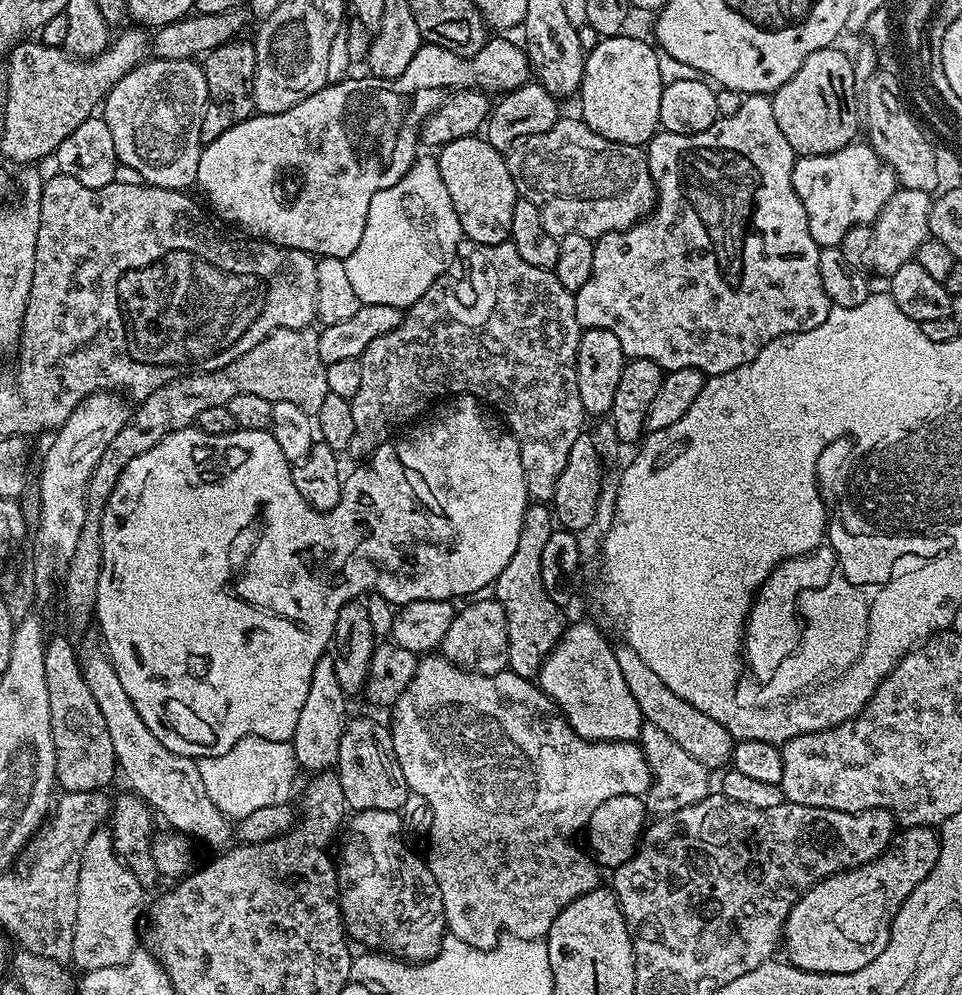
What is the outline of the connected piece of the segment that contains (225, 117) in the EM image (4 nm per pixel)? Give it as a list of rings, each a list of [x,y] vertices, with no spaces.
[[[229,42],[218,47],[203,57],[202,67],[206,86],[208,87],[208,107],[204,110],[202,130],[200,131],[201,145],[214,142],[226,134],[234,126],[253,115],[252,83],[254,82],[254,66],[256,65],[256,45]]]

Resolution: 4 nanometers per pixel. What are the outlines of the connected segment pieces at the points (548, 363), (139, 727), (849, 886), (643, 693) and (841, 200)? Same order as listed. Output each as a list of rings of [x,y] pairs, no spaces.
[[[510,242],[472,244],[469,249],[469,252],[461,251],[459,253],[458,263],[455,265],[460,280],[444,278],[432,283],[430,290],[426,290],[426,294],[422,294],[422,298],[418,298],[408,305],[402,322],[398,326],[394,326],[394,330],[390,330],[390,334],[382,334],[382,338],[374,338],[374,342],[370,342],[370,346],[366,346],[366,350],[358,358],[362,366],[362,383],[358,385],[358,394],[354,394],[351,401],[354,410],[354,435],[350,437],[347,455],[349,457],[364,456],[360,458],[371,457],[373,452],[378,451],[384,443],[393,439],[396,432],[394,431],[395,428],[401,427],[400,429],[403,429],[405,426],[411,425],[416,420],[414,419],[415,416],[419,412],[421,414],[427,413],[433,402],[439,401],[449,394],[467,394],[476,397],[477,400],[493,409],[496,407],[497,410],[495,409],[495,411],[499,413],[502,420],[502,415],[504,415],[505,421],[503,420],[503,423],[506,425],[507,431],[511,432],[518,442],[529,497],[536,502],[551,502],[554,498],[554,486],[558,486],[558,477],[562,475],[562,470],[570,458],[570,449],[573,448],[574,442],[578,442],[578,438],[585,431],[586,413],[582,406],[582,398],[578,394],[578,374],[576,373],[576,355],[578,354],[578,342],[582,331],[576,317],[576,298],[573,293],[566,290],[566,286],[562,286],[562,282],[558,282],[555,271],[530,266],[530,262],[522,262],[518,250]]]
[[[88,640],[84,644],[84,650],[82,646],[80,668],[83,671],[83,677],[86,678],[86,686],[90,686],[90,694],[94,694],[94,702],[98,702],[98,706],[102,710],[102,718],[106,718],[106,726],[110,730],[110,742],[114,742],[114,754],[119,771],[128,779],[127,787],[142,797],[153,813],[158,814],[159,819],[161,816],[168,823],[165,825],[169,829],[182,832],[185,836],[195,838],[197,841],[200,839],[202,843],[209,844],[212,848],[219,849],[221,846],[227,845],[229,843],[229,841],[227,842],[228,832],[230,836],[229,817],[225,816],[222,810],[218,810],[218,806],[214,806],[210,794],[206,794],[206,786],[202,782],[199,763],[193,757],[179,756],[166,750],[166,746],[162,746],[162,742],[158,742],[158,738],[154,738],[154,734],[148,729],[146,722],[142,722],[134,702],[130,702],[126,690],[123,689],[122,681],[118,679],[118,670],[114,670],[112,665],[112,659],[108,657],[107,651],[97,641],[96,644],[94,641]]]
[[[904,828],[877,860],[835,872],[800,897],[784,920],[782,952],[796,968],[846,974],[870,966],[886,950],[892,917],[901,900],[934,870],[940,837],[931,828]]]
[[[617,643],[615,650],[618,670],[622,670],[626,686],[630,686],[630,694],[634,694],[634,702],[638,702],[638,710],[645,721],[658,726],[658,730],[662,730],[663,733],[670,734],[670,738],[674,738],[674,742],[678,742],[678,746],[682,746],[682,750],[686,750],[690,758],[698,758],[698,762],[702,762],[704,768],[723,769],[723,764],[727,765],[733,759],[734,739],[720,725],[720,721],[702,714],[702,710],[678,698],[678,694],[670,690],[670,686],[666,686],[666,682],[662,682],[662,678],[658,678],[658,674],[654,674],[654,670],[650,670],[650,666],[642,662],[642,658],[638,658],[638,654],[629,644]]]
[[[861,142],[850,143],[842,150],[831,152],[825,156],[800,156],[799,159],[797,159],[796,165],[794,166],[794,170],[792,171],[792,185],[798,194],[798,198],[802,202],[802,210],[806,210],[806,222],[810,226],[810,234],[814,238],[814,242],[820,245],[821,248],[835,248],[839,246],[842,242],[842,238],[848,233],[848,231],[851,230],[853,225],[871,225],[879,218],[880,211],[884,209],[884,204],[886,202],[890,202],[892,195],[898,191],[898,177],[896,171],[894,171],[892,167],[880,159],[880,155],[878,155],[877,152],[872,149],[871,143],[860,143]]]

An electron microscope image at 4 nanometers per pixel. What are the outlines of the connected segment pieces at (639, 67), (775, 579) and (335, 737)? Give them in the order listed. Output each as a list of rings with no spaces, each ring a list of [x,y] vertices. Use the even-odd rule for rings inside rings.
[[[629,34],[603,37],[584,58],[579,119],[594,134],[619,144],[647,145],[660,128],[664,79],[658,74],[657,49]]]
[[[779,564],[772,573],[764,579],[764,585],[756,591],[752,608],[748,611],[748,623],[744,625],[744,650],[743,659],[747,667],[760,682],[769,680],[790,658],[796,649],[796,642],[792,638],[792,588],[806,589],[804,580],[796,580],[788,570],[792,566]]]
[[[327,652],[315,664],[310,689],[307,690],[306,698],[301,701],[298,726],[295,727],[292,739],[297,765],[301,769],[310,770],[309,772],[327,771],[335,765],[338,746],[341,744],[344,727],[348,721],[348,697],[338,683],[334,662],[335,655]]]

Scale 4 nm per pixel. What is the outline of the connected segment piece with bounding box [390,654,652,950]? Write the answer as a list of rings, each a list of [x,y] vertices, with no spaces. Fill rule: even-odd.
[[[428,654],[419,661],[413,680],[391,706],[390,713],[392,713],[390,727],[394,754],[402,766],[402,774],[406,778],[409,789],[422,794],[422,798],[426,798],[426,802],[430,802],[432,835],[426,861],[437,880],[436,891],[442,894],[444,923],[447,931],[462,942],[485,950],[491,949],[497,939],[496,924],[501,924],[508,931],[505,933],[517,940],[539,940],[547,937],[554,918],[558,918],[561,910],[570,902],[574,902],[574,898],[586,894],[598,884],[598,880],[596,880],[598,865],[583,847],[580,849],[576,845],[576,832],[583,833],[587,829],[594,810],[598,810],[598,806],[602,806],[602,802],[606,802],[606,798],[647,797],[648,788],[652,785],[652,767],[646,762],[644,749],[640,747],[639,743],[631,740],[583,740],[569,726],[568,719],[560,713],[556,703],[529,677],[519,676],[510,670],[493,676],[468,672],[457,664],[450,663],[442,654]]]

